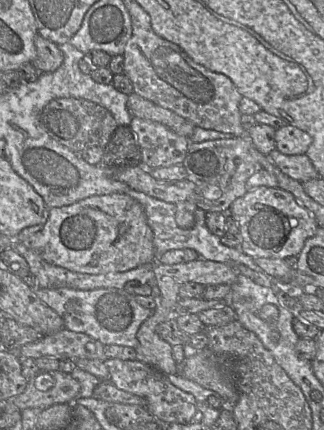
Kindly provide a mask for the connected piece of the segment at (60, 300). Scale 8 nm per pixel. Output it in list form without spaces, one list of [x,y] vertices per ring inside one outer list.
[[[37,288],[35,293],[44,304],[63,319],[65,328],[85,333],[104,345],[121,345],[135,349],[138,346],[136,337],[138,329],[153,313],[152,310],[137,303],[134,296],[124,289]]]

